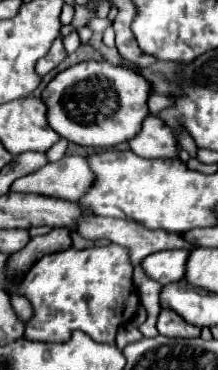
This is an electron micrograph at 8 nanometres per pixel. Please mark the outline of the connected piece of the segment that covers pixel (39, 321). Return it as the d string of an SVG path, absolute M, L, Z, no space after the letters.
M114 243L82 251L70 247L66 251L44 255L18 283L18 291L34 307L34 317L26 323L24 333L30 341L64 343L72 337L72 331L84 331L96 343L112 345L118 327L132 321L142 305L132 283L128 249Z

